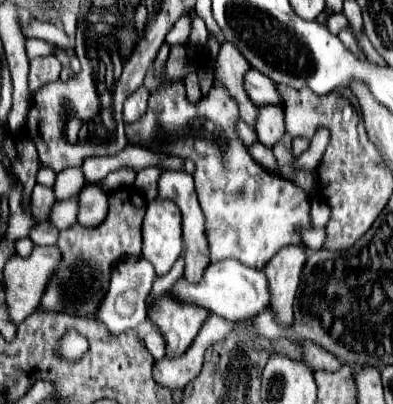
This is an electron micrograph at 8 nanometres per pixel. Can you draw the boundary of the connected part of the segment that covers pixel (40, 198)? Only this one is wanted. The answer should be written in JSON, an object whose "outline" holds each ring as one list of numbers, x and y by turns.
{"outline":[[35,184,35,188,33,188,33,214,39,218,39,220,43,220,45,216,47,216,47,208,51,208,53,202,55,200,55,190,53,190,53,186,43,186,43,184]]}

